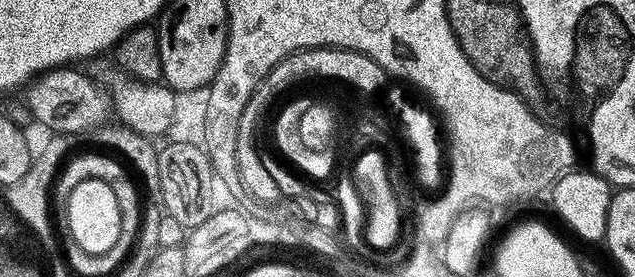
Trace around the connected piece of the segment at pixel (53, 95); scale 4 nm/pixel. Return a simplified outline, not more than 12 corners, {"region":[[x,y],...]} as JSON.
{"region":[[71,65],[35,76],[32,117],[82,136],[113,113],[110,94]]}

